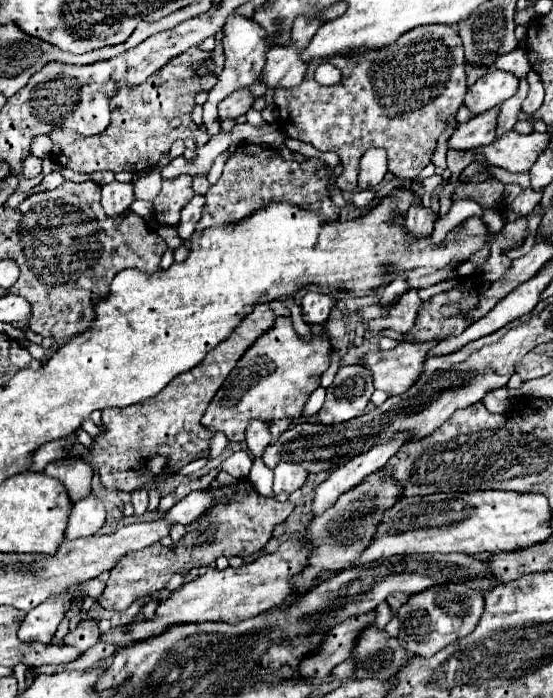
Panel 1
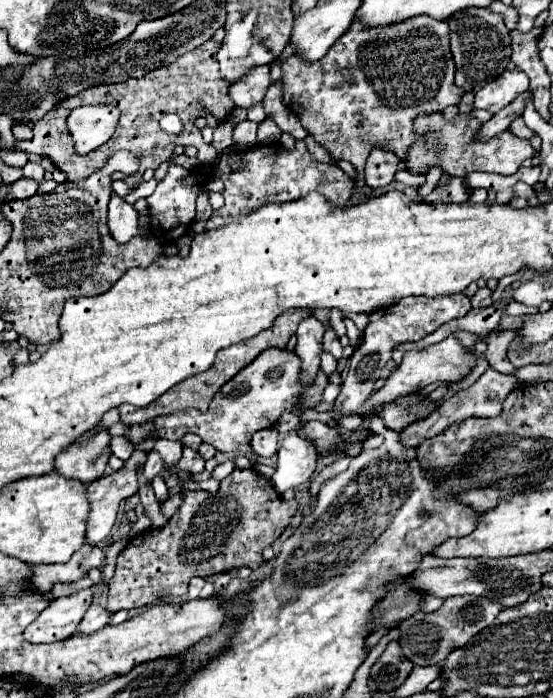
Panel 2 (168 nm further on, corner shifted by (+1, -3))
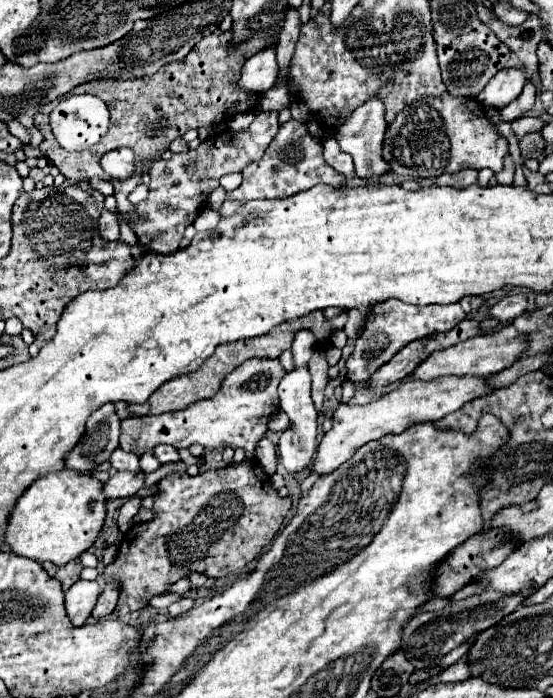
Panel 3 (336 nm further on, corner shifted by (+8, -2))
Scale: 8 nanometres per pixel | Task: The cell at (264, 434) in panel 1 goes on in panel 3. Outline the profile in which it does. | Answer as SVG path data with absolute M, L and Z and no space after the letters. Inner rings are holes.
M262 437L256 445L256 461L262 465L262 469L268 475L272 475L276 471L276 447L266 437Z

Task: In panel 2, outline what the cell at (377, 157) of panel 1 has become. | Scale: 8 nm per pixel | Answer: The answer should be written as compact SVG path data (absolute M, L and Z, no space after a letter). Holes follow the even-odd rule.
M373 148L367 164L365 164L365 182L371 188L381 188L393 182L395 172L399 170L399 158L395 154L389 154L389 150Z

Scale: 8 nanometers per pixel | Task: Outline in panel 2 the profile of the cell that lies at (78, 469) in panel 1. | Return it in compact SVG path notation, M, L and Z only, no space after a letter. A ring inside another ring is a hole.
M103 428L95 432L87 442L71 444L55 458L55 470L61 476L81 480L83 484L101 478L111 456L109 440L109 428Z

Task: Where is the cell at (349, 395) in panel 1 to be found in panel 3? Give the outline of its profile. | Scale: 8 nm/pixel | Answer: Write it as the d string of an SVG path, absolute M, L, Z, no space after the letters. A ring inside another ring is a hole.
M390 299L390 301L378 303L368 313L368 317L366 317L366 325L364 325L362 335L356 339L354 353L346 359L346 369L348 369L346 377L348 377L348 381L352 381L352 383L366 383L380 365L384 365L394 353L398 353L410 341L428 337L432 333L450 331L464 317L466 317L466 313L462 311L460 303L450 303L450 305L424 305L424 307L406 305L404 301L398 301L398 299Z

